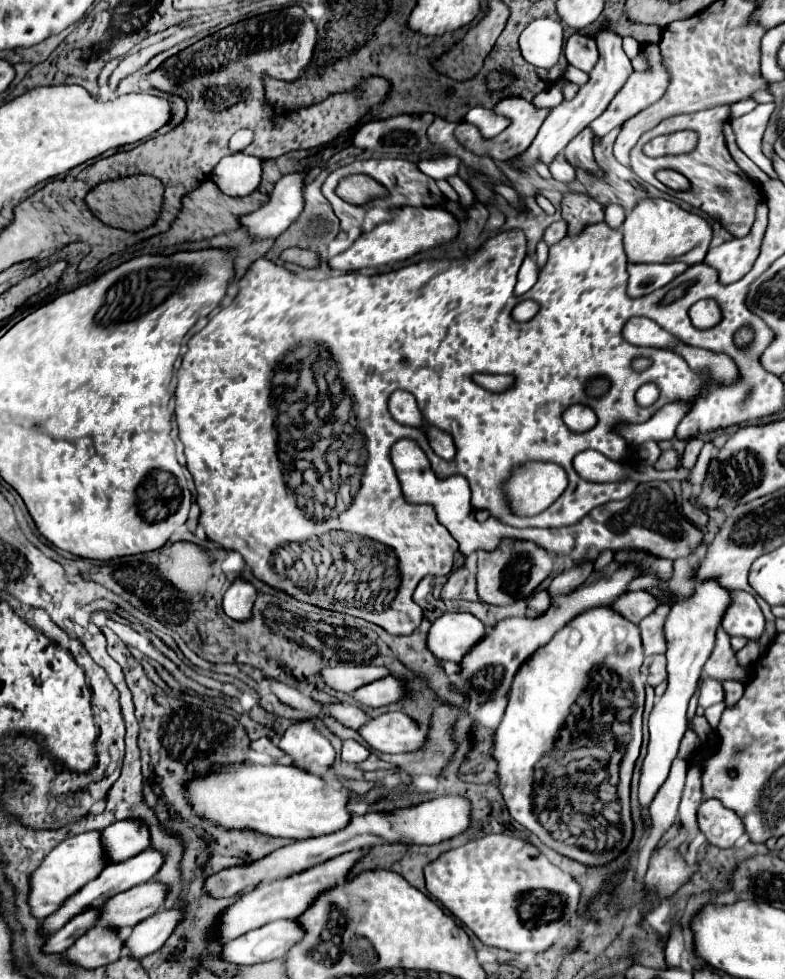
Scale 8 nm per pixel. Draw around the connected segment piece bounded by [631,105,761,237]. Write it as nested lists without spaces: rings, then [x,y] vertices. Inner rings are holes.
[[[723,105],[723,107],[703,109],[703,111],[697,111],[697,113],[689,113],[689,115],[675,115],[675,117],[663,119],[657,127],[645,131],[639,137],[639,141],[633,145],[633,149],[631,149],[631,169],[645,183],[649,183],[649,185],[657,187],[659,191],[669,193],[669,195],[673,195],[673,197],[677,197],[677,199],[693,205],[695,209],[701,209],[711,219],[719,221],[733,237],[745,237],[749,233],[749,227],[753,225],[755,203],[758,203],[761,198],[761,191],[759,191],[759,185],[755,181],[751,181],[741,171],[729,151],[727,151],[727,145],[725,145],[725,139],[723,139],[723,131],[721,131],[721,123],[727,121],[727,113],[729,113],[729,107]],[[707,115],[717,115],[717,117],[707,117]],[[683,129],[695,131],[699,135],[697,147],[691,153],[685,153],[685,155],[667,155],[667,157],[647,157],[643,153],[643,145],[647,141],[651,141],[653,137],[663,135],[663,133],[673,133],[673,131],[683,131]],[[659,169],[679,171],[681,175],[685,175],[689,179],[691,189],[687,189],[687,191],[673,191],[673,189],[665,187],[655,177],[655,173]]]

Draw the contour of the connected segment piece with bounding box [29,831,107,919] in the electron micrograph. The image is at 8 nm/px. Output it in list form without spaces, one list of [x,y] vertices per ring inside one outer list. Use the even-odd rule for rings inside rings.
[[[87,831],[65,839],[43,859],[43,863],[39,865],[39,869],[35,869],[35,875],[31,877],[31,895],[29,895],[31,913],[39,919],[49,917],[83,885],[99,877],[99,873],[105,867],[107,867],[107,855],[101,845],[101,831]]]

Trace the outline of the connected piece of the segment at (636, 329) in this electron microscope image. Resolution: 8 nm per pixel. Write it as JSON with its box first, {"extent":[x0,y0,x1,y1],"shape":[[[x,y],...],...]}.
{"extent":[623,317,675,345],"shape":[[[633,317],[623,327],[623,337],[633,345],[671,345],[675,339],[667,335],[659,325],[645,317]]]}

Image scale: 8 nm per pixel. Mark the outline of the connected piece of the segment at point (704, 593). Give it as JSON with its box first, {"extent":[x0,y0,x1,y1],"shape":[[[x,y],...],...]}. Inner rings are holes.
{"extent":[639,579,733,807],"shape":[[[707,579],[701,581],[695,587],[695,593],[691,597],[685,597],[683,601],[671,605],[671,611],[665,621],[665,637],[667,637],[667,691],[655,703],[651,717],[649,717],[649,745],[647,745],[647,757],[643,761],[641,769],[641,783],[639,783],[639,803],[641,807],[647,807],[659,787],[665,783],[669,775],[671,761],[677,755],[679,741],[683,733],[687,731],[687,705],[691,695],[697,689],[697,681],[701,677],[703,665],[709,659],[715,639],[717,639],[717,629],[721,627],[723,615],[729,609],[733,597],[731,591],[725,589],[717,579]]]}

